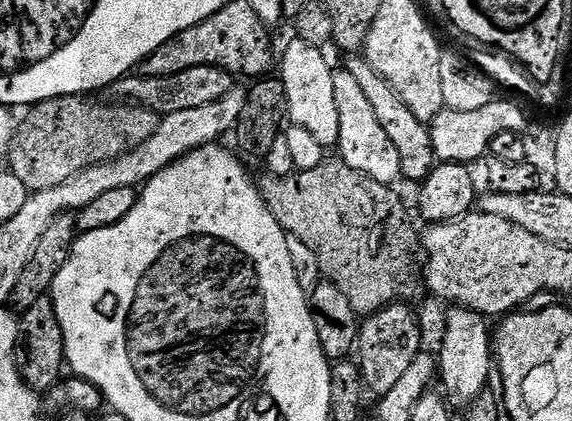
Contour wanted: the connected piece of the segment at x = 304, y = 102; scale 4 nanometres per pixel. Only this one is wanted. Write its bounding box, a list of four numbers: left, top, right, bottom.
[279,38,339,148]

